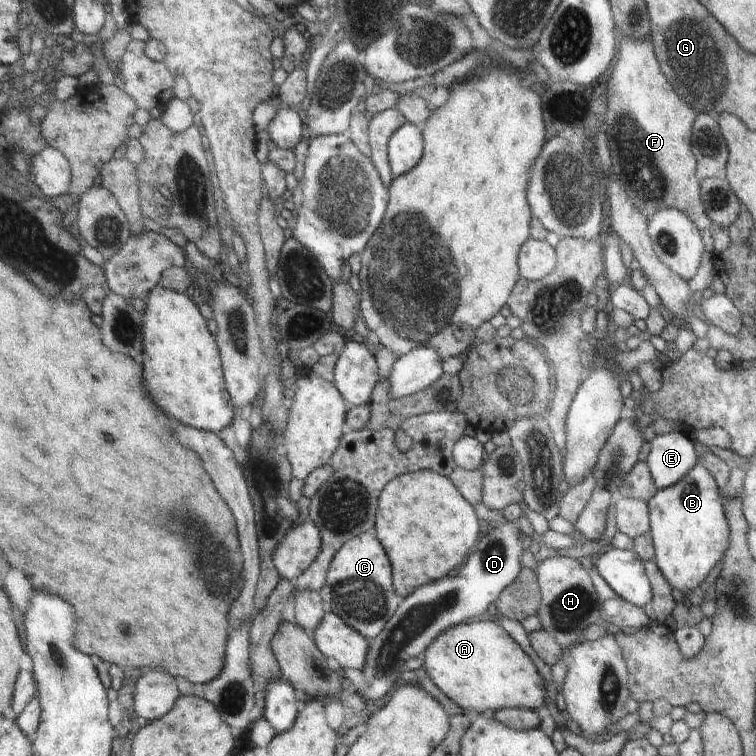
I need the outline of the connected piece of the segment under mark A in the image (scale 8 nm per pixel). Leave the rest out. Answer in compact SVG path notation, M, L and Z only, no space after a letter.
M491 617L470 620L446 629L422 658L432 682L464 710L471 708L481 714L484 710L499 711L510 707L538 710L544 705L547 693L542 676L536 672L524 650Z

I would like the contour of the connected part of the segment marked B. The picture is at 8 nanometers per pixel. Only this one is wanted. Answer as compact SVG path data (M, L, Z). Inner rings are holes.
M698 462L697 466L676 485L668 489L660 489L650 498L649 502L649 530L652 535L655 555L653 561L658 565L662 576L681 593L692 593L704 582L704 578L723 562L728 548L728 516L724 516L725 506L722 506L720 492L714 477Z

